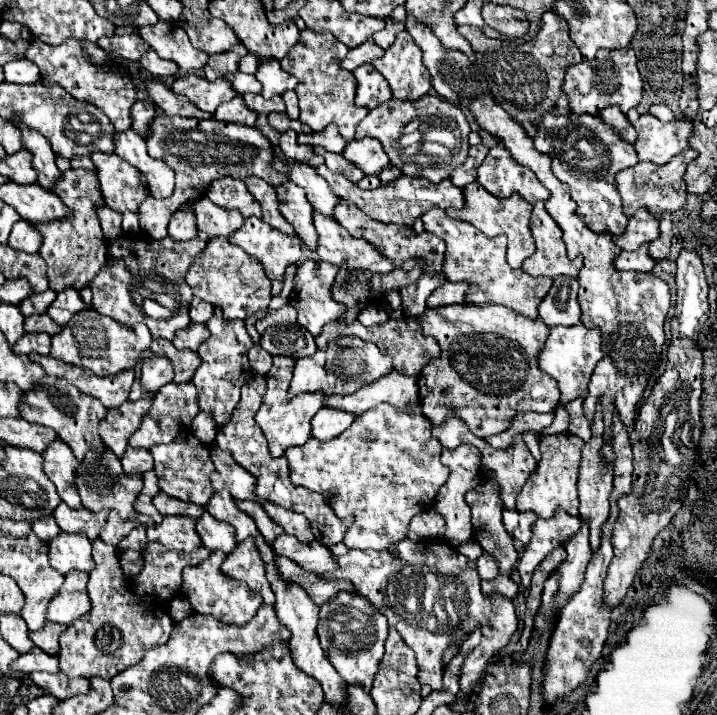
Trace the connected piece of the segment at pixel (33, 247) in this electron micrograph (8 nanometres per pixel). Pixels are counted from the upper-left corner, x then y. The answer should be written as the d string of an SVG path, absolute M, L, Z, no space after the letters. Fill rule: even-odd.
M18 220L14 224L14 228L10 232L10 238L8 238L10 248L34 254L34 252L38 252L40 244L42 244L42 236L36 230L32 230L26 220Z

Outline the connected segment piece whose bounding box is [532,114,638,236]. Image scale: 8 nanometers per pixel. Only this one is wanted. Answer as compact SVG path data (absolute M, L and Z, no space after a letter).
M546 114L534 128L534 148L552 158L552 172L560 182L568 184L572 200L578 206L578 216L582 216L588 228L598 234L622 234L626 230L628 218L622 212L622 202L616 190L616 174L638 164L634 146L622 140L610 124L592 114L568 114L558 118Z

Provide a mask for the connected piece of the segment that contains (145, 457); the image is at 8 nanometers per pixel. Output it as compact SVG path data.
M128 446L124 456L122 456L122 466L126 472L134 472L134 470L148 472L148 470L152 470L152 464L154 464L154 460L152 460L150 452L142 450L142 448L136 450L136 448Z

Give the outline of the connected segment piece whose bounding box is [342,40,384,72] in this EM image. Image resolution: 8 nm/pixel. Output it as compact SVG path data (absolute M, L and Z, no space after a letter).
M366 40L364 44L352 48L352 50L346 54L346 58L342 60L342 70L352 72L352 70L356 70L358 66L362 66L362 64L370 64L372 60L382 58L382 56L384 56L384 50L378 48L372 40Z

